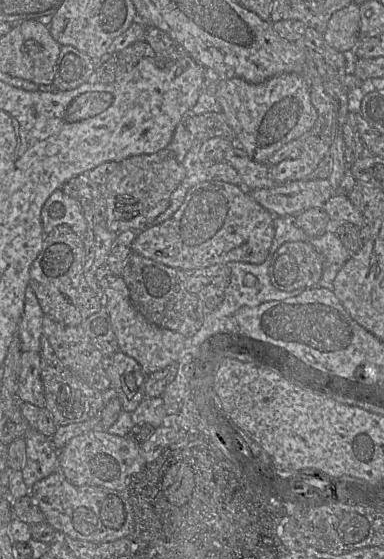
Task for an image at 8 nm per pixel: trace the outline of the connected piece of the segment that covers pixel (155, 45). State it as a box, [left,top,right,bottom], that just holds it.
[145,26,190,68]

